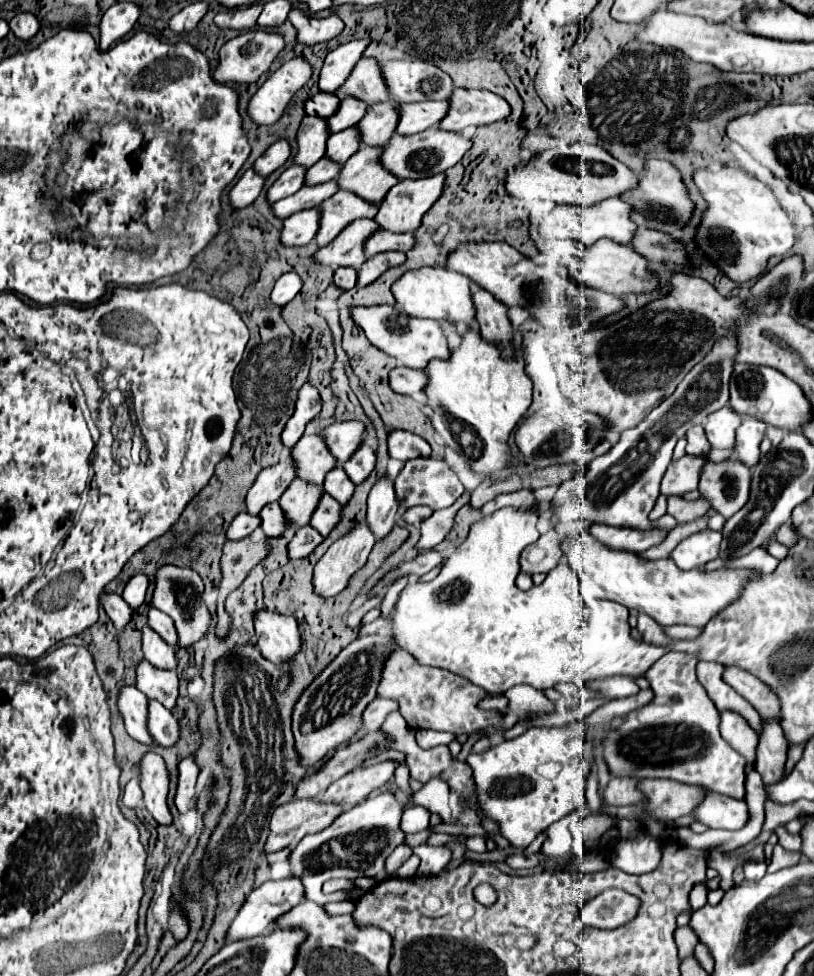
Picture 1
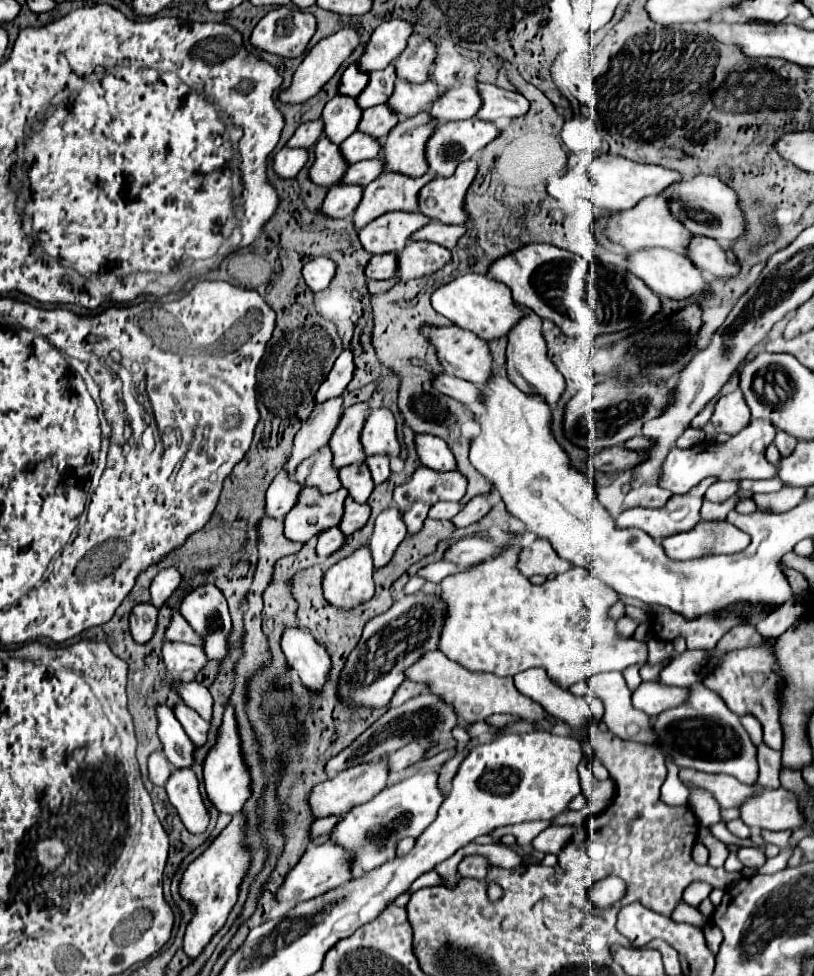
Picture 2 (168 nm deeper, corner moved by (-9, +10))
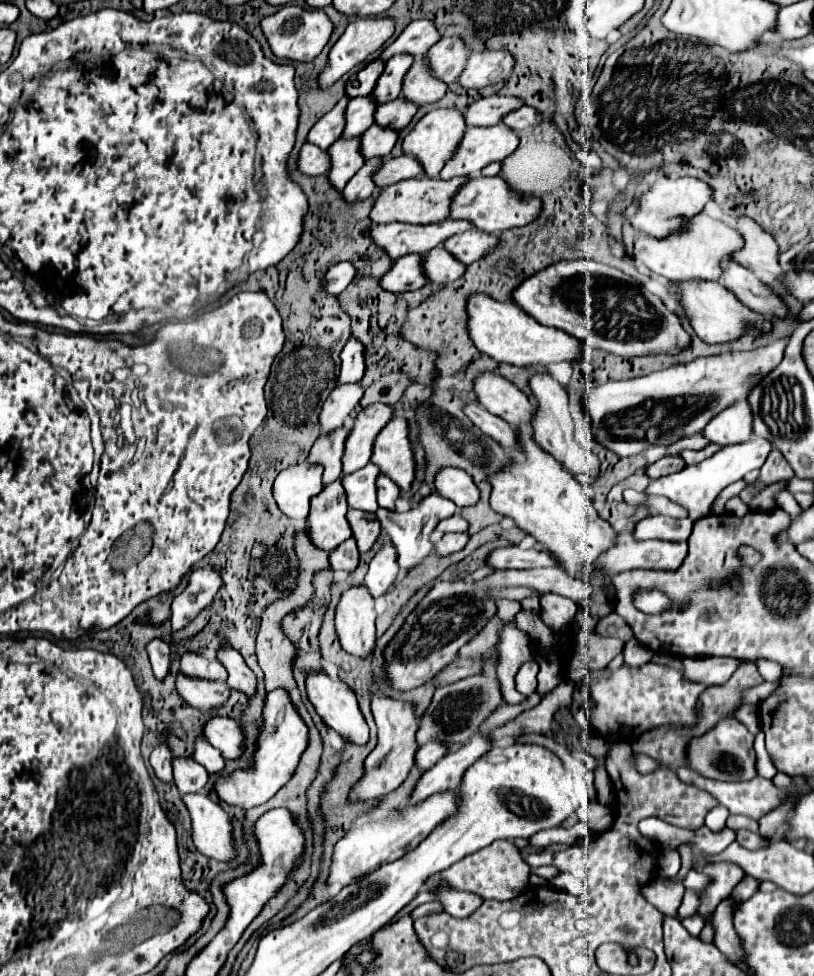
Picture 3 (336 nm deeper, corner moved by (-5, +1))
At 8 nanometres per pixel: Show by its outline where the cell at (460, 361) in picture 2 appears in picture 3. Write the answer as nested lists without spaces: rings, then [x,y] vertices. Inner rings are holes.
[[[484,371],[474,379],[476,401],[490,413],[502,417],[512,427],[528,427],[534,405],[514,383],[496,371]]]

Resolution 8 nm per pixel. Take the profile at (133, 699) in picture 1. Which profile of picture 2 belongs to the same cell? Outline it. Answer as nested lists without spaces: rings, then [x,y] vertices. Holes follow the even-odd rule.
[[[158,706],[158,736],[164,746],[166,758],[176,768],[192,768],[196,746],[186,736],[182,724],[176,720],[168,706]]]

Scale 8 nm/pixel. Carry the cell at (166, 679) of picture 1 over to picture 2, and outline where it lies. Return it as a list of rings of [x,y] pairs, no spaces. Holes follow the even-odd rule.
[[[192,680],[192,682],[180,682],[178,692],[184,700],[186,706],[194,708],[206,722],[212,722],[212,694],[208,688],[204,688],[200,682]]]

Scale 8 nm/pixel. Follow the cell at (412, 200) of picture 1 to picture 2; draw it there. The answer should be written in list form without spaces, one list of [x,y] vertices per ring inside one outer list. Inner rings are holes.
[[[466,160],[458,164],[450,178],[436,178],[428,182],[420,192],[420,212],[444,224],[464,224],[468,220],[464,200],[476,174],[476,160]]]

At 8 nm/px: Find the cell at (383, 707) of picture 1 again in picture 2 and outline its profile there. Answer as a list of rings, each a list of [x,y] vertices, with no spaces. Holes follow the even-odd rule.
[[[404,680],[404,682],[400,684],[400,688],[396,690],[396,694],[394,694],[390,706],[400,706],[400,704],[404,704],[408,698],[418,696],[418,694],[422,694],[422,692],[426,692],[426,686],[418,686],[416,682]]]

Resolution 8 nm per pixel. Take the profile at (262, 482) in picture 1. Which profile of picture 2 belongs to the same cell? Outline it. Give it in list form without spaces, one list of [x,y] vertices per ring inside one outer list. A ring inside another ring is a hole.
[[[344,394],[330,398],[328,402],[316,404],[308,422],[298,430],[298,434],[294,438],[292,456],[286,462],[284,470],[288,470],[292,474],[304,458],[308,458],[310,454],[314,454],[316,450],[320,450],[322,446],[328,444],[330,434],[334,432],[334,426],[338,426],[338,418],[342,418],[342,410],[344,410],[342,402],[344,402]]]

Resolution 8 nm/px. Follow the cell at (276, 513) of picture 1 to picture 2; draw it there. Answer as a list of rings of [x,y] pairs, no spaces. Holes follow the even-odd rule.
[[[304,486],[298,496],[298,504],[286,516],[286,538],[304,544],[310,538],[316,538],[322,530],[338,526],[342,520],[342,506],[346,496],[346,488],[340,488],[334,494],[322,494],[314,486]]]

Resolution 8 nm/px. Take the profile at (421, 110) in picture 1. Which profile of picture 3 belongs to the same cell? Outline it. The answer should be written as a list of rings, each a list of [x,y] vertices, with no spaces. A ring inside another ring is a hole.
[[[490,95],[470,103],[466,111],[462,111],[462,115],[466,125],[496,125],[500,123],[502,115],[518,109],[518,105],[522,105],[522,101],[516,97]]]

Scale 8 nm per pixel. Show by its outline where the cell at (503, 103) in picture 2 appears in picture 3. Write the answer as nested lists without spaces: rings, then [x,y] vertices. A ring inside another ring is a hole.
[[[522,105],[522,107],[518,107],[516,111],[506,113],[506,115],[502,117],[502,123],[504,123],[506,127],[514,129],[516,133],[520,133],[522,129],[532,127],[532,125],[536,123],[536,111],[534,111],[534,107]]]

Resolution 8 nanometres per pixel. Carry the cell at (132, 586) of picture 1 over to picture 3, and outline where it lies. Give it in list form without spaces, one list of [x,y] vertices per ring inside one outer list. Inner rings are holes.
[[[194,569],[188,577],[188,585],[184,587],[184,591],[172,599],[170,605],[172,629],[174,631],[182,629],[194,615],[206,609],[220,587],[222,587],[222,579],[216,571]]]

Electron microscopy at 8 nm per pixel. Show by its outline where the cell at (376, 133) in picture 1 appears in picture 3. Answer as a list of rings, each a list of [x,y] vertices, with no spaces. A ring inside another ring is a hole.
[[[414,59],[410,71],[406,73],[400,97],[422,107],[428,103],[436,103],[438,99],[444,97],[444,93],[446,93],[446,85],[438,83],[438,79],[434,79],[434,75],[426,71],[424,59]]]

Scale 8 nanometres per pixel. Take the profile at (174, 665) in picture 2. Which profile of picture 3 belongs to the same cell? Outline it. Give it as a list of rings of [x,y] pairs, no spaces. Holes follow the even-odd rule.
[[[184,673],[176,675],[176,691],[192,707],[200,709],[218,707],[228,699],[228,685],[224,681],[188,677]]]

